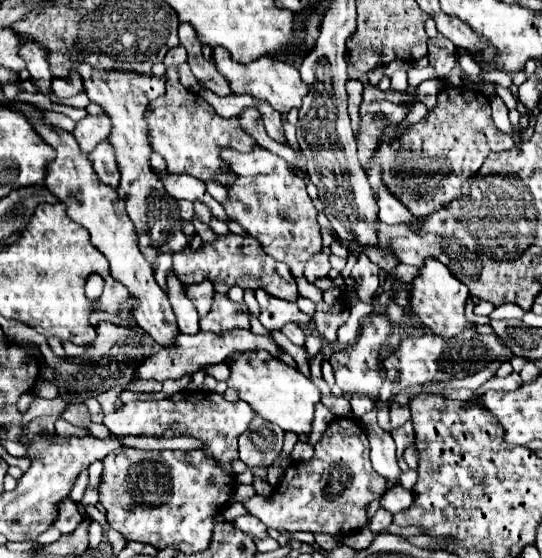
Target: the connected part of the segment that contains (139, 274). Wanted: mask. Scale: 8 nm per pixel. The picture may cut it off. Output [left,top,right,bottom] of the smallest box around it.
[33,122,177,346]

